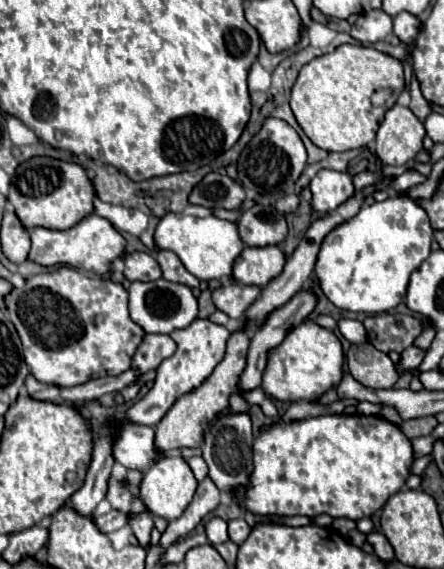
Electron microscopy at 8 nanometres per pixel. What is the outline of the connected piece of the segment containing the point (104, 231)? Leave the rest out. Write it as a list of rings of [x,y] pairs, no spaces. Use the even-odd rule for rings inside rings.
[[[91,213],[81,223],[73,225],[67,231],[53,231],[45,227],[35,227],[31,233],[31,251],[29,259],[33,259],[39,265],[51,267],[51,265],[71,265],[75,269],[85,269],[97,275],[103,275],[109,271],[109,265],[125,251],[125,239],[121,233],[103,217]]]

